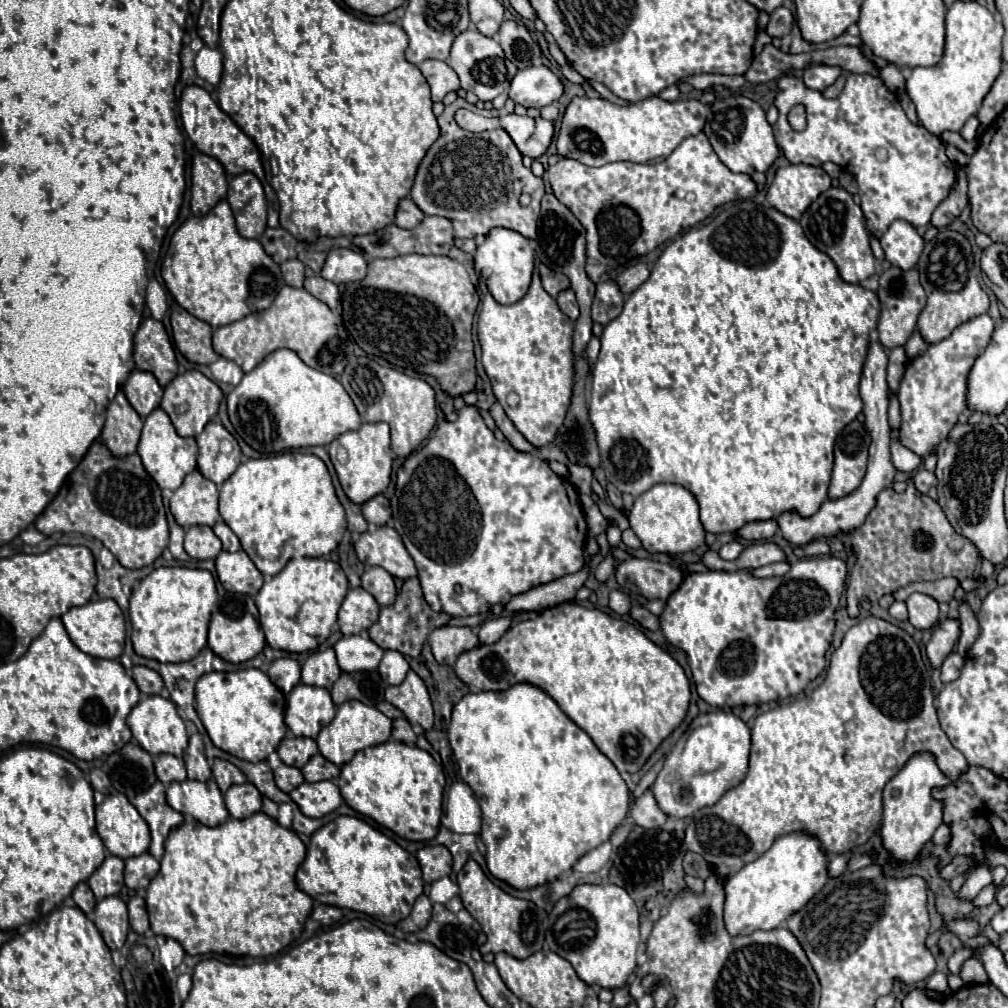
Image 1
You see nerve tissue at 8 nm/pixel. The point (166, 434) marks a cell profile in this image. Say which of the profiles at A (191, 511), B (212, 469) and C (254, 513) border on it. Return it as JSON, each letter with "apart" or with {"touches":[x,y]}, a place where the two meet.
{"A":{"touches":[183,479]},"B":{"touches":[198,451]},"C":"apart"}

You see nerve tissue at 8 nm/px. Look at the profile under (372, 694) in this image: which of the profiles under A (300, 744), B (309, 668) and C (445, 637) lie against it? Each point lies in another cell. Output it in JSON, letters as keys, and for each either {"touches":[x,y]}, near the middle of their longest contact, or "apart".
{"A":"apart","B":{"touches":[336,679]},"C":"apart"}

